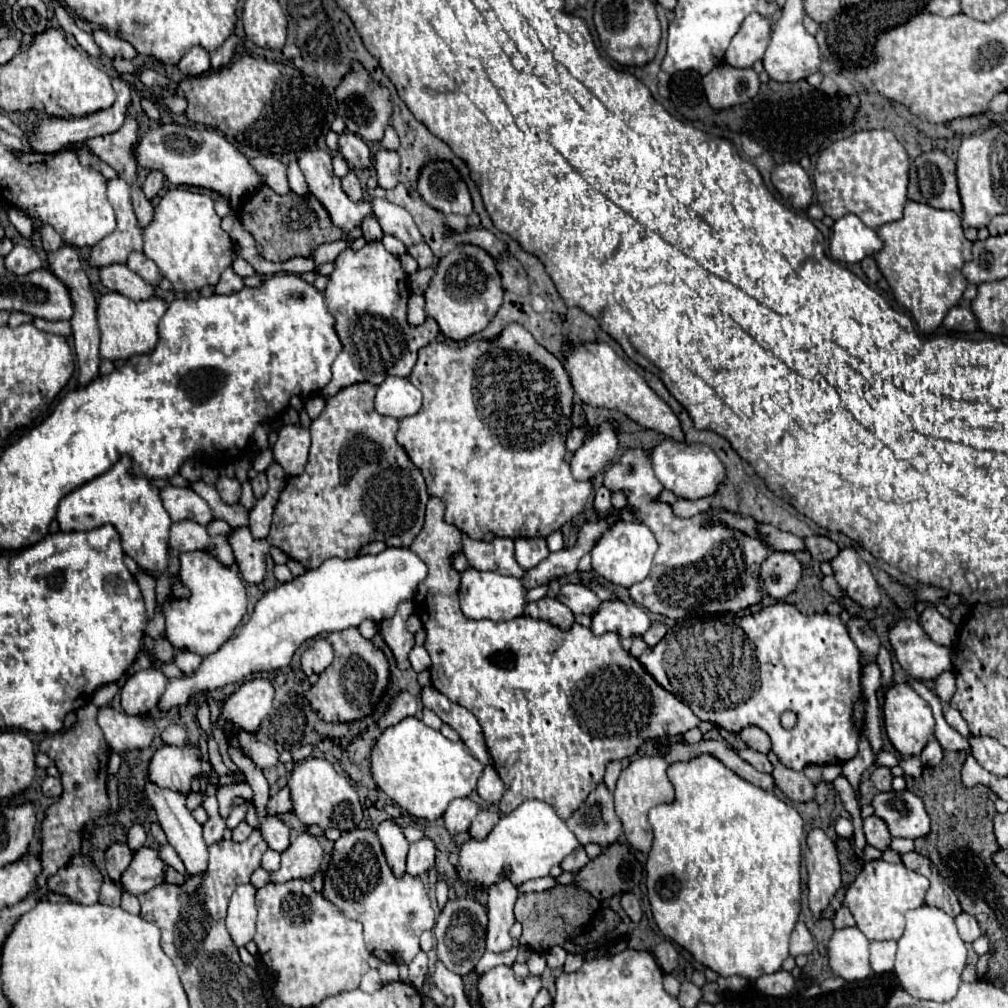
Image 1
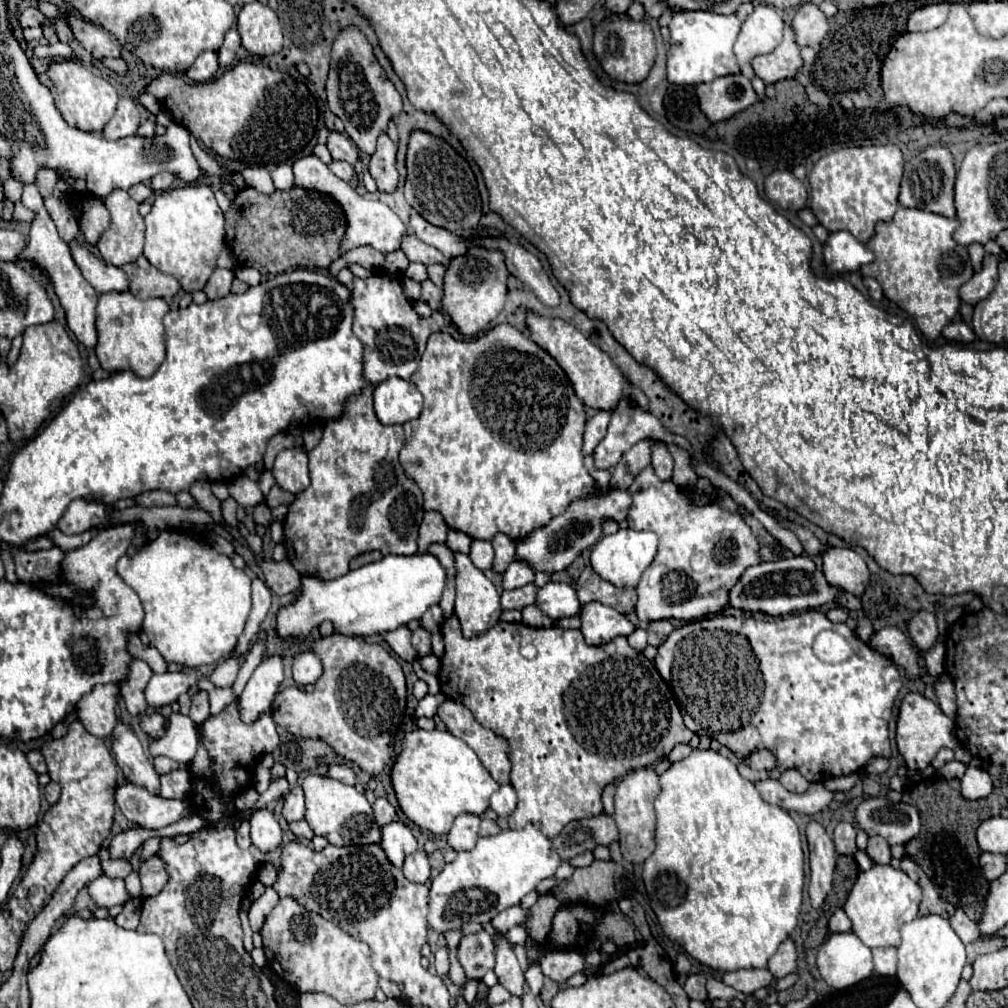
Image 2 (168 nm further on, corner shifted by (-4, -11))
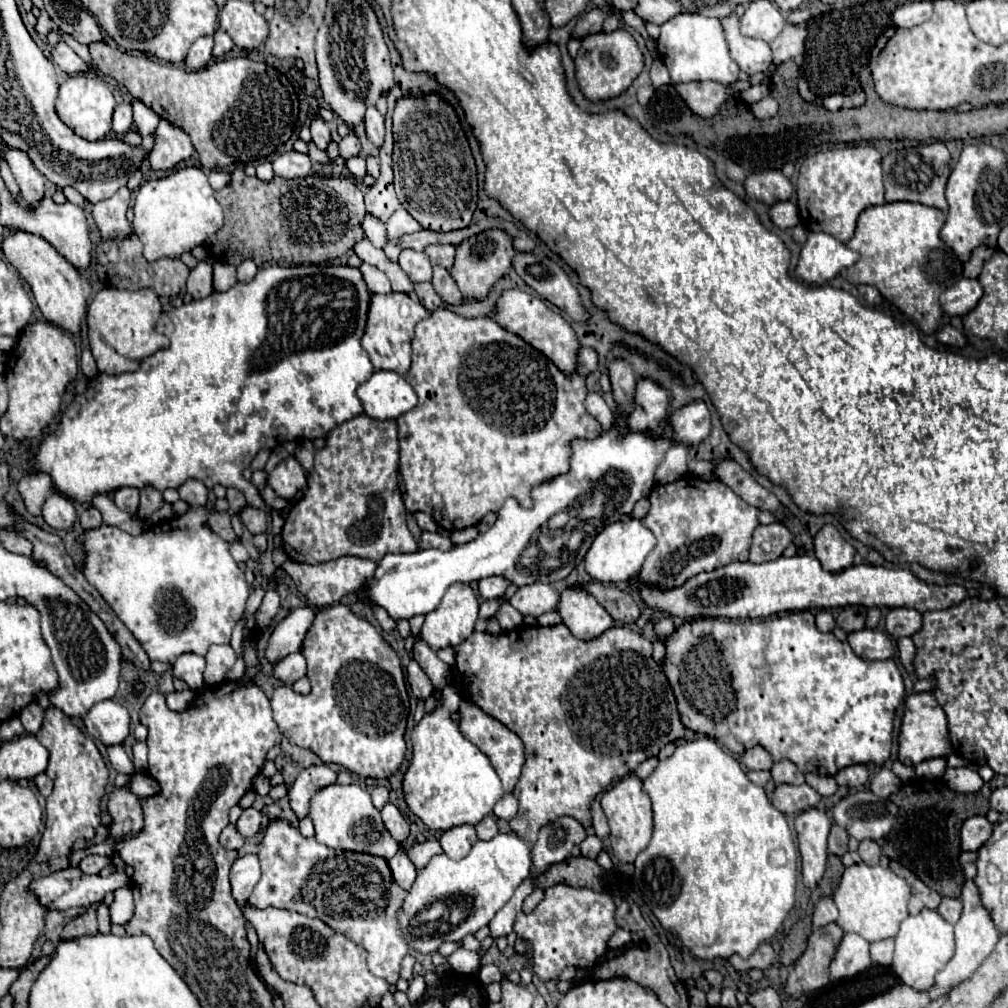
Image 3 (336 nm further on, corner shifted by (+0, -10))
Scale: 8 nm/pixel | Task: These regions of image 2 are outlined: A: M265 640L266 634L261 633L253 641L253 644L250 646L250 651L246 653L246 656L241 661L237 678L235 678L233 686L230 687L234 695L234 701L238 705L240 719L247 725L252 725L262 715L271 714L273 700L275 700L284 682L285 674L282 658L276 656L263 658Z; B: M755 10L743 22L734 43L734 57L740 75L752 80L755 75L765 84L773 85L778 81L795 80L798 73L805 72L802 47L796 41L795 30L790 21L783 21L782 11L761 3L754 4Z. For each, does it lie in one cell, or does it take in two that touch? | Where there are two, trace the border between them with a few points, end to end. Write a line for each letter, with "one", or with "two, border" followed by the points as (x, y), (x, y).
A: two, border (264, 658), (254, 669), (235, 701)
B: two, border (787, 21), (782, 39), (774, 49), (766, 54), (757, 56), (751, 62), (755, 74)

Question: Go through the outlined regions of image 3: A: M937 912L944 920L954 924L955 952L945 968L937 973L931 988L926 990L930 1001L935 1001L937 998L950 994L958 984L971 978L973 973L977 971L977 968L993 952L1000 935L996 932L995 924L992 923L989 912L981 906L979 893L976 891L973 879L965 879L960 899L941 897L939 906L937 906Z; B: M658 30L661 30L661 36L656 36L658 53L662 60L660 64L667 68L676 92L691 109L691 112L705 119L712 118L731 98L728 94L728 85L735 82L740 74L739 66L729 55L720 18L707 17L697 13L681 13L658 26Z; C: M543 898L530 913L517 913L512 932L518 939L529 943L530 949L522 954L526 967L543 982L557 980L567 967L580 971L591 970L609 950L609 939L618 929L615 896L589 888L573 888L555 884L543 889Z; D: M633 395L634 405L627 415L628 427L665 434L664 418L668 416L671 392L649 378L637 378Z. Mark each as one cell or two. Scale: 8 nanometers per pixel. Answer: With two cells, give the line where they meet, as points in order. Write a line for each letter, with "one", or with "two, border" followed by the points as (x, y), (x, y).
A: two, border (960, 899), (962, 910), (954, 924)
B: two, border (673, 84), (678, 81), (713, 80), (727, 85)
C: one
D: one

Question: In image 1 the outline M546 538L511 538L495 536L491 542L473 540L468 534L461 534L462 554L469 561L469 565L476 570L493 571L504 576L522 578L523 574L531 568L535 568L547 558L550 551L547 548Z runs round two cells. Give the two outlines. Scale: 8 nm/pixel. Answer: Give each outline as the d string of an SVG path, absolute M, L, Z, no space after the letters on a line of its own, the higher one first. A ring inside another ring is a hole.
M461 534L462 554L476 570L493 571L504 576L522 578L525 570L519 567L514 554L514 540L495 536L491 542L473 540Z
M517 538L514 540L514 554L522 570L535 568L547 558L550 551L546 538Z

